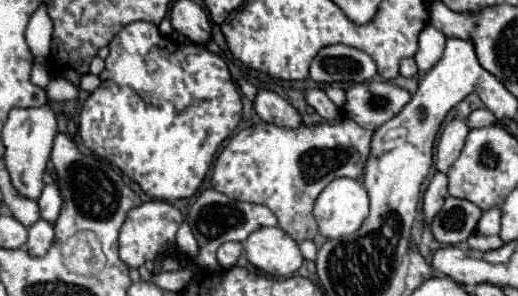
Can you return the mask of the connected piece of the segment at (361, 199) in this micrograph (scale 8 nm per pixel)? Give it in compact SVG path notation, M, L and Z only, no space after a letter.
M334 179L314 203L314 217L326 239L338 239L358 231L366 215L368 195L358 179Z

